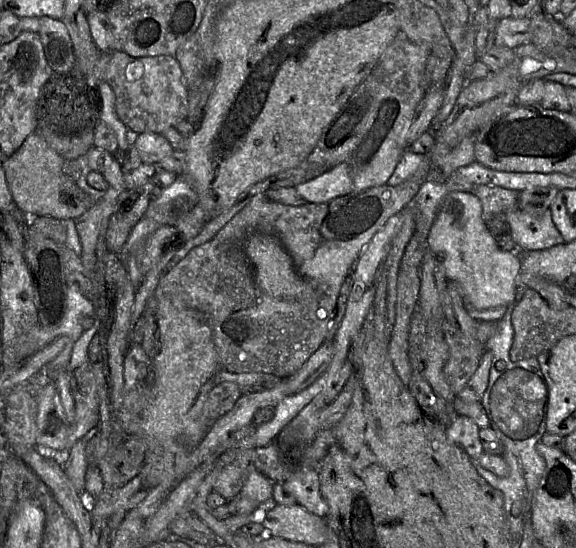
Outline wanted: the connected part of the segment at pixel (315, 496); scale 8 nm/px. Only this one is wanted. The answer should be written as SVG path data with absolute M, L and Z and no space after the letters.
M317 468L306 469L282 485L296 499L298 505L314 515L326 517L329 507L320 491Z

